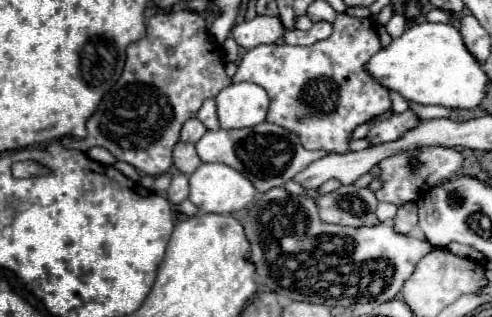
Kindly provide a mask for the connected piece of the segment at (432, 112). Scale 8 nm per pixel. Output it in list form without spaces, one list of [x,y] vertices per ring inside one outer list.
[[[408,100],[408,106],[420,118],[446,118],[446,116],[450,116],[450,110],[444,106],[424,106],[424,104],[412,102],[412,100]]]

